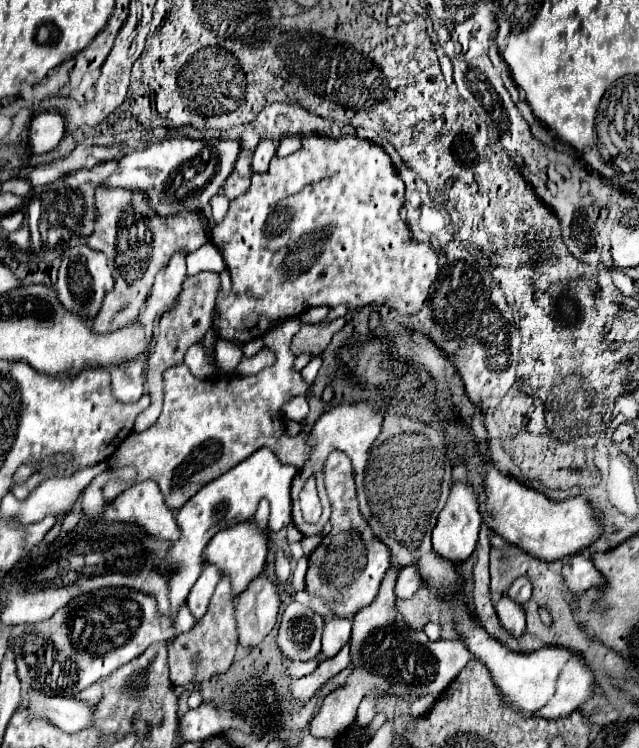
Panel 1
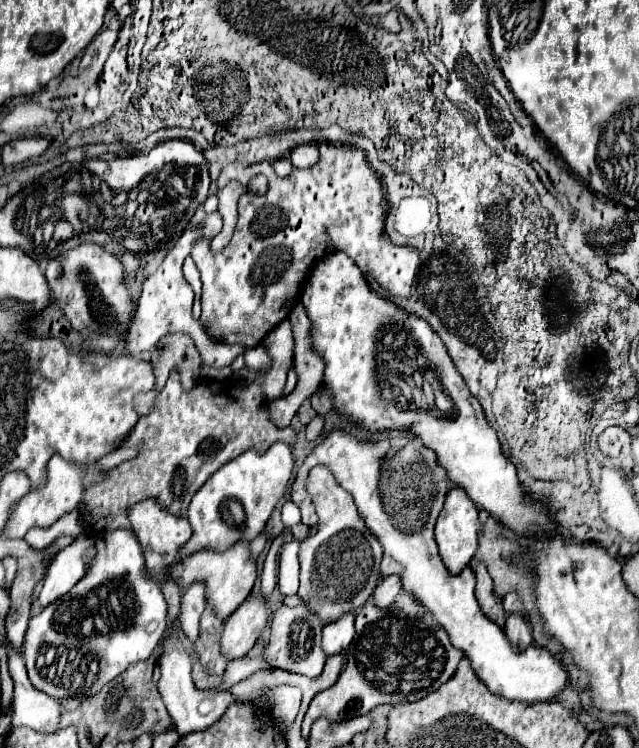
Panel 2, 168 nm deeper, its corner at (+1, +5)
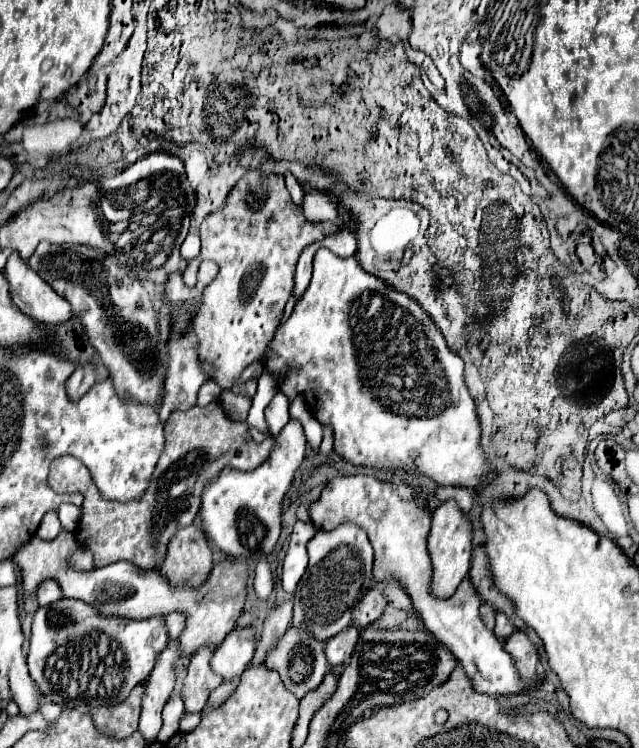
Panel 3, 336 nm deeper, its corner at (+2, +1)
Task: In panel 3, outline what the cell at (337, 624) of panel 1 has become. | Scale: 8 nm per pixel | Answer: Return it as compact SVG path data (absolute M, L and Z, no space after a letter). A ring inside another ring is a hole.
M350 625L346 631L334 635L334 639L326 641L326 659L330 665L342 665L350 659L354 651L354 643L358 641L358 627Z

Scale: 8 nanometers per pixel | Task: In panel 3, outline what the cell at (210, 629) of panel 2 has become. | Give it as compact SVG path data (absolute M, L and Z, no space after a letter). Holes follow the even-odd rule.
M212 645L200 647L188 663L188 675L184 679L182 697L186 703L186 713L198 713L204 709L210 691L214 691L224 679L210 669L210 659L214 655Z

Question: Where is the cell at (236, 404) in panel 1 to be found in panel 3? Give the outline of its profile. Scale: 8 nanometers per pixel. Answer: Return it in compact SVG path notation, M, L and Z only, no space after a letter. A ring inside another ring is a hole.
M212 403L206 409L190 407L186 411L172 411L164 425L166 447L156 463L150 485L142 497L120 503L108 501L94 487L90 473L74 457L58 457L50 465L48 483L54 491L60 487L70 487L70 491L80 491L84 495L82 517L76 527L76 539L94 553L94 565L106 567L116 561L130 561L140 569L156 569L166 553L168 537L174 531L190 525L198 515L202 487L218 475L222 467L234 469L256 469L266 461L274 449L274 439L264 435L262 443L248 437L248 425L232 421L220 403Z

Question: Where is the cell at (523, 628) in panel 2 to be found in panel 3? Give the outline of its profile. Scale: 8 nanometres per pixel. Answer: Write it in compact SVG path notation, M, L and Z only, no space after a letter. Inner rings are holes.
M516 629L516 631L506 639L504 649L514 657L516 667L518 667L522 679L526 679L530 685L532 685L534 681L538 681L538 673L536 673L538 653L536 653L534 643L526 637L524 631Z

